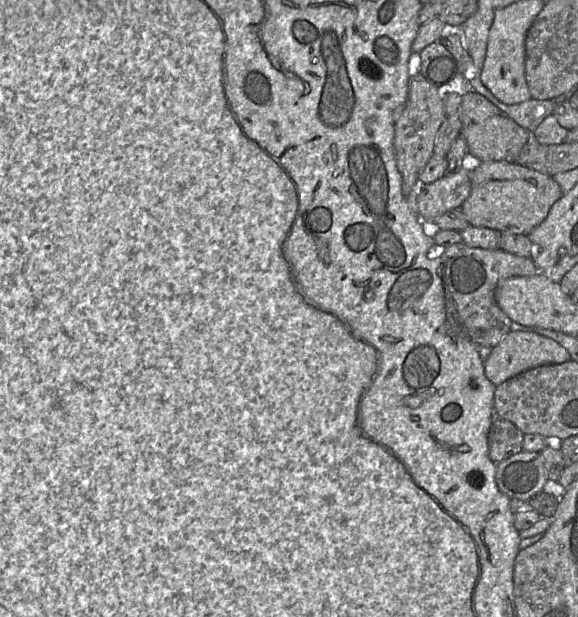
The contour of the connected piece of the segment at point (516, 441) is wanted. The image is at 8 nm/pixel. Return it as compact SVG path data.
M495 416L489 431L489 457L500 463L523 451L524 433L512 422Z

